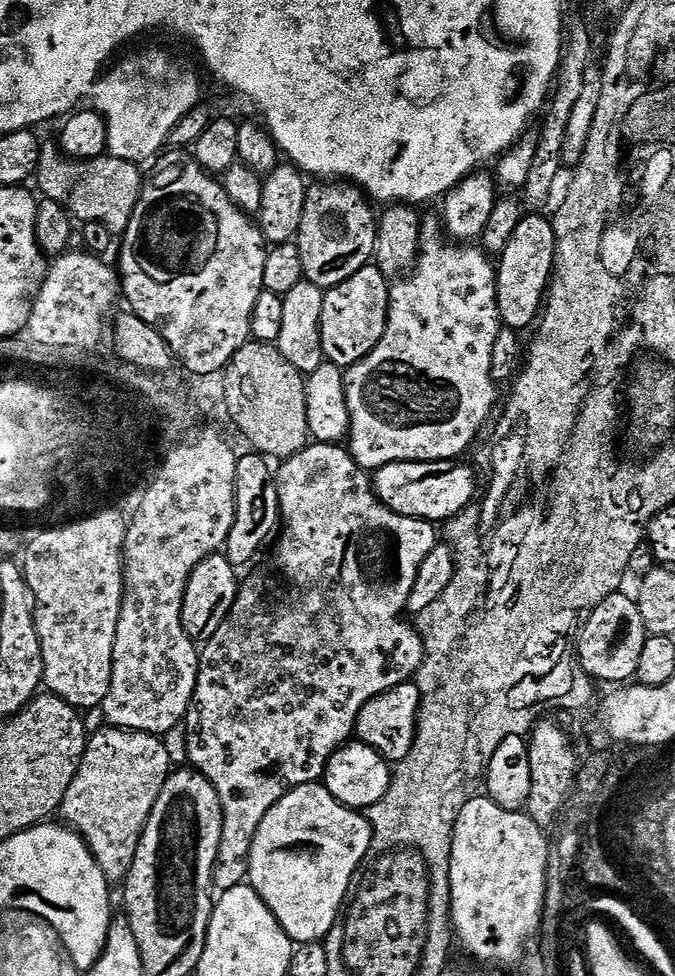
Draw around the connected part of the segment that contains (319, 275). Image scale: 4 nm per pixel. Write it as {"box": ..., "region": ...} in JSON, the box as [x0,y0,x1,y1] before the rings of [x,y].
{"box":[294,182,378,290],"region":[[[316,182],[309,187],[302,226],[294,241],[302,254],[304,279],[327,290],[354,278],[358,270],[373,263],[372,255],[378,252],[378,212],[372,207],[373,201],[364,189],[351,182]]]}

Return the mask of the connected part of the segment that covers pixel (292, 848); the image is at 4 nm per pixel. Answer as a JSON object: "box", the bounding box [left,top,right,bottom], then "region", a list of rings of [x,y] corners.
{"box":[247,783,373,945],"region":[[[323,783],[303,784],[293,792],[287,792],[262,820],[262,826],[258,828],[258,834],[252,843],[247,883],[251,884],[262,902],[270,906],[274,918],[278,918],[282,930],[286,930],[293,945],[324,942],[329,939],[327,936],[331,934],[336,919],[337,924],[341,919],[342,909],[361,871],[360,863],[373,848],[372,821],[363,811],[347,808],[330,794],[330,790]]]}

